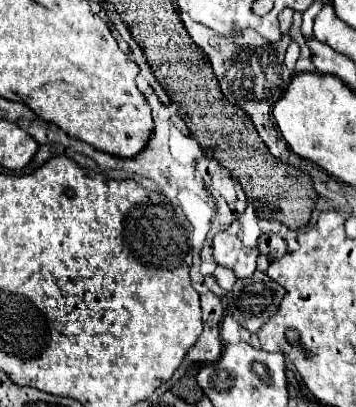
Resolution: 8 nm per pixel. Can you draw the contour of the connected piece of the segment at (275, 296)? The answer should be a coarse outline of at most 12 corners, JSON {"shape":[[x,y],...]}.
{"shape":[[255,271],[231,289],[235,321],[255,333],[285,289]]}

